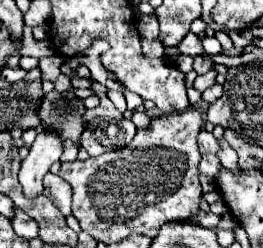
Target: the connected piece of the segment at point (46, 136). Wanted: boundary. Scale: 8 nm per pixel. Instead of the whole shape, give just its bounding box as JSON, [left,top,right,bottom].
[18,132,62,198]

